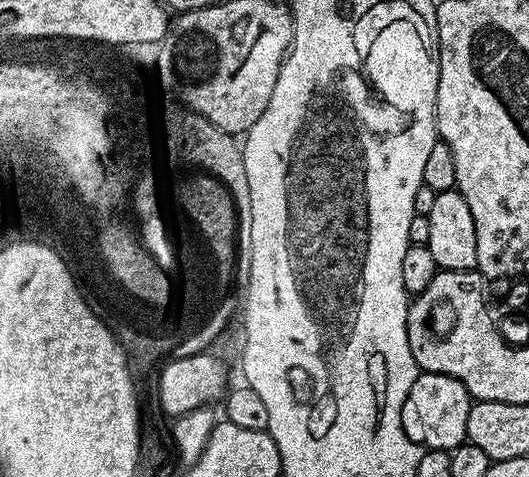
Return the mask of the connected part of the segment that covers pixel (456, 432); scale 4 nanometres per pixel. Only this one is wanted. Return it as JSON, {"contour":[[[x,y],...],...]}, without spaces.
{"contour":[[[417,373],[402,408],[402,428],[424,450],[453,451],[467,439],[466,419],[474,399],[458,379],[449,374]]]}

